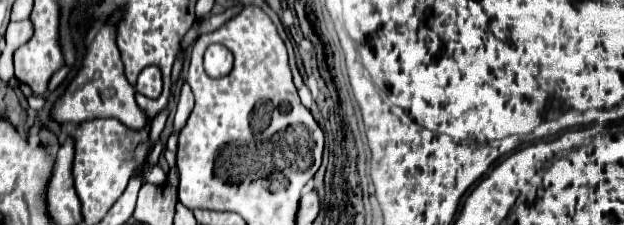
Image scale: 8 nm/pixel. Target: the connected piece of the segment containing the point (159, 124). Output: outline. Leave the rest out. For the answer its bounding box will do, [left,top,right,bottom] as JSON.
[149,108,170,155]

